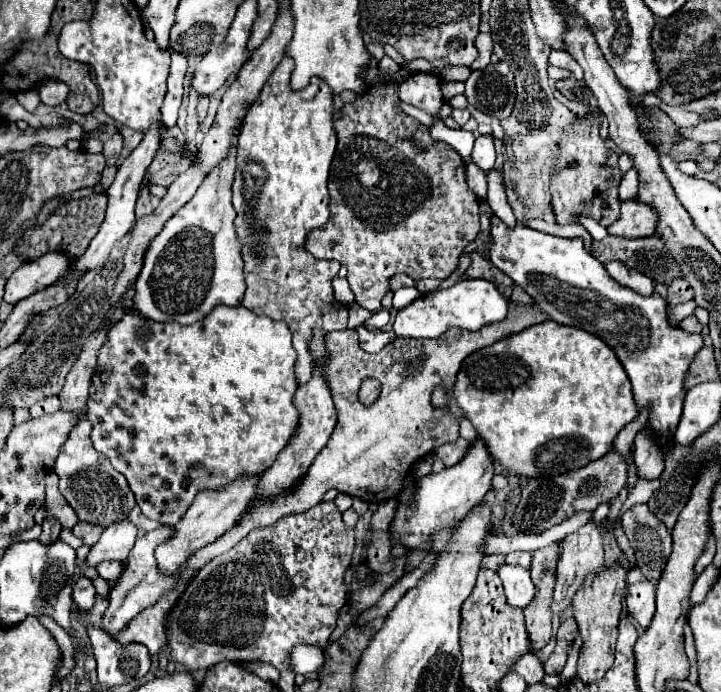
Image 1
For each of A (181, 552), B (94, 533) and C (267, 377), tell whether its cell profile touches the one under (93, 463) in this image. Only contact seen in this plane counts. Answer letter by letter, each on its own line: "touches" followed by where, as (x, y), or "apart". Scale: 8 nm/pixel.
A: apart
B: touches (92, 522)
C: touches (110, 462)

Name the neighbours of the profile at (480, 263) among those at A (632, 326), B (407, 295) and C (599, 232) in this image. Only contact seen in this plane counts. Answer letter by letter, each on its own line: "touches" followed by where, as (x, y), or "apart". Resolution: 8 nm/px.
A: touches (502, 271)
B: apart
C: apart

